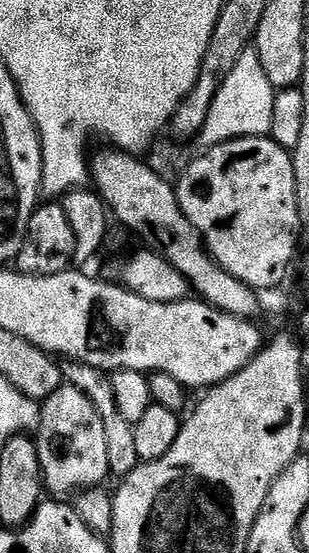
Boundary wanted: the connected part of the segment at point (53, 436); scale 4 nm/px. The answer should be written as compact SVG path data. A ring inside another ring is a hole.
M62 383L51 398L41 404L41 420L35 429L41 463L41 478L46 493L69 498L90 488L99 488L110 479L107 466L107 437L103 422L83 390ZM70 495L70 496L69 496Z

